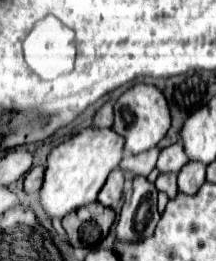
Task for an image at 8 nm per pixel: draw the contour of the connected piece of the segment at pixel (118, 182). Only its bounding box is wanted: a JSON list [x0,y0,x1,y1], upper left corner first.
[98,169,124,207]

